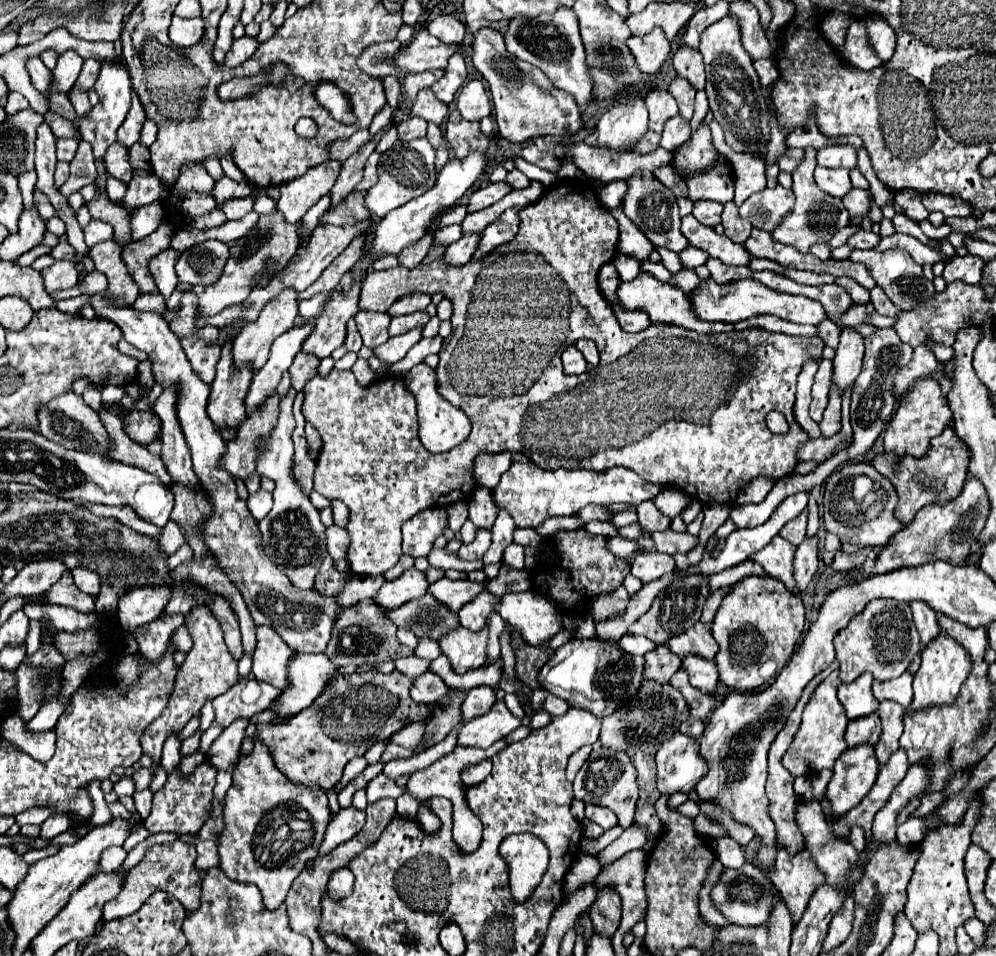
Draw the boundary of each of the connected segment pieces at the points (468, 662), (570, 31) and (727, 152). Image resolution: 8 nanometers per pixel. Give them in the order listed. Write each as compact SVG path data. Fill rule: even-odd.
M484 626L480 632L472 632L468 628L454 628L448 636L438 640L442 654L448 656L456 674L466 674L468 670L480 668L486 660L486 642L488 628Z
M560 8L556 10L556 14L542 14L534 20L518 16L510 20L510 28L504 38L510 54L540 68L556 88L570 92L578 106L594 100L594 80L586 64L586 52L578 32L578 20L570 8Z
M712 120L709 127L715 148L732 164L736 180L734 202L740 206L748 196L766 188L766 156L760 152L734 152L725 142L723 128L715 120Z

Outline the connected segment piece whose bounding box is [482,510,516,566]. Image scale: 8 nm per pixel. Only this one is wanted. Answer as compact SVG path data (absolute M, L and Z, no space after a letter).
M500 510L498 518L496 518L496 522L492 526L492 544L490 544L490 548L486 550L486 554L482 558L484 566L496 564L496 562L502 560L502 554L504 554L506 546L512 544L512 532L514 532L514 528L516 528L514 520L508 516L508 512Z

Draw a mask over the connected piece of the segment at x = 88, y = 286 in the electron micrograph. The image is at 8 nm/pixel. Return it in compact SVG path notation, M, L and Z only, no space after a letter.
M92 270L92 272L86 272L84 280L78 282L75 287L69 290L58 291L51 296L56 300L68 299L80 294L92 294L92 292L104 292L106 290L106 276Z

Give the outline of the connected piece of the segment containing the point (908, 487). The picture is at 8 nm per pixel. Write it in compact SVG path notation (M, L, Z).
M946 428L940 436L932 438L932 444L920 460L914 456L892 456L892 452L880 452L874 458L874 468L892 482L898 492L898 504L894 516L906 526L914 520L916 512L928 504L948 504L954 500L964 486L968 476L968 448L966 444L954 434L952 428Z

